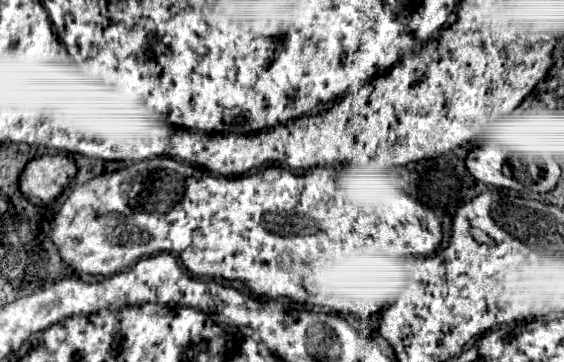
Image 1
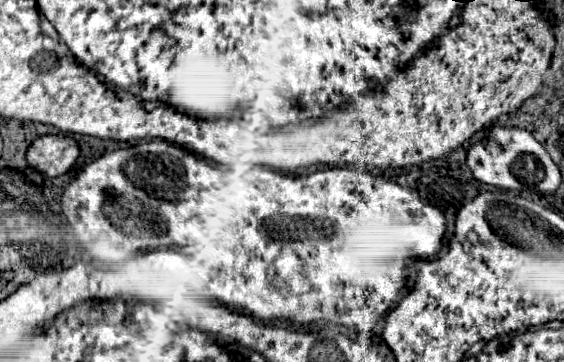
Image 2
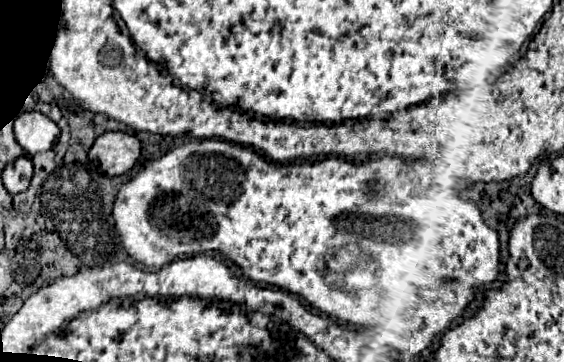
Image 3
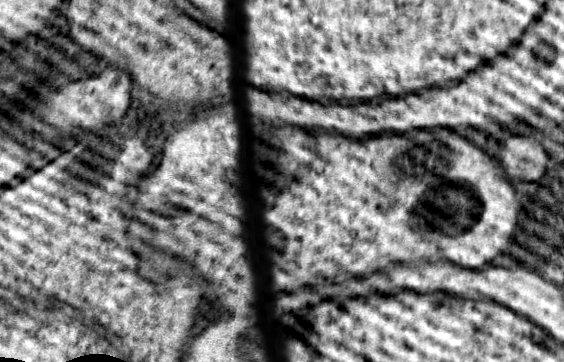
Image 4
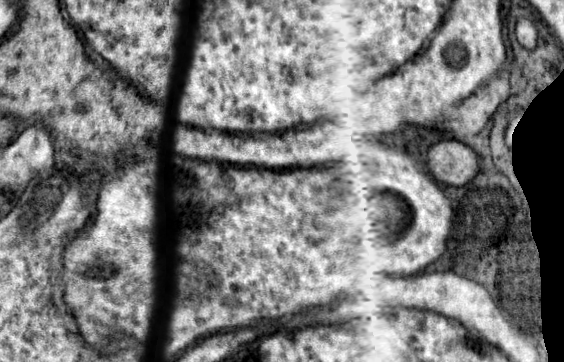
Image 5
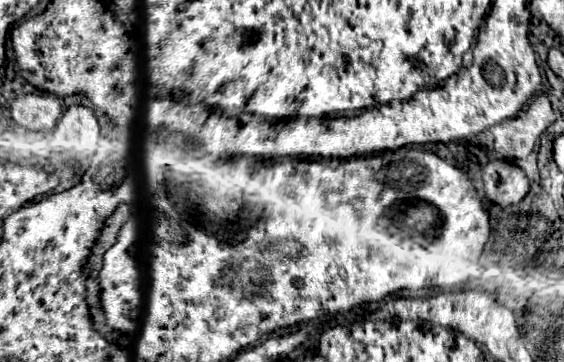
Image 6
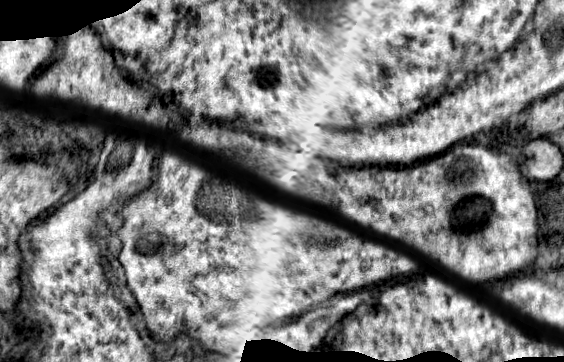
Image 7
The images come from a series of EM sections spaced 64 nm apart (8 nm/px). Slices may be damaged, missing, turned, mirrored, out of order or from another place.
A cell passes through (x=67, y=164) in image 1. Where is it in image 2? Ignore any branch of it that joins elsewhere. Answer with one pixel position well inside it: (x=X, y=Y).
(x=50, y=156)

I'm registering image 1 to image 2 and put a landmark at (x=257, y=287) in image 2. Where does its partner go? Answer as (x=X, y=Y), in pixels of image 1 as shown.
(x=256, y=271)

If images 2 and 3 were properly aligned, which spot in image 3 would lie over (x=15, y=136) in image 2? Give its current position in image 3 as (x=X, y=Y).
(x=84, y=132)

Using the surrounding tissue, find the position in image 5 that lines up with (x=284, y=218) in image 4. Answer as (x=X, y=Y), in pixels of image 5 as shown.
(x=211, y=254)

